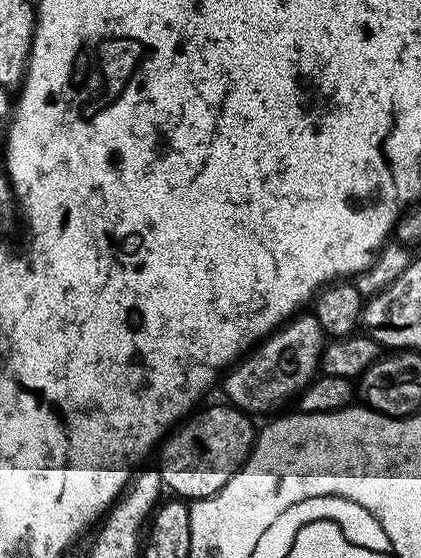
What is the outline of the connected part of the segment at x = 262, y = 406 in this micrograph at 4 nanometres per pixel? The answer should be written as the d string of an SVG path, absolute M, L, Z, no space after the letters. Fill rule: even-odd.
M306 311L303 312L301 315L295 315L291 317L290 320L286 322L286 324L281 325L280 328L274 330L274 332L271 333L270 336L267 337L265 341L255 345L252 350L253 355L247 355L241 358L241 360L231 365L229 369L225 370L224 380L221 382L221 385L223 384L222 389L224 392L226 392L225 400L229 402L229 404L233 405L235 409L240 409L242 410L242 412L249 413L251 415L259 415L258 413L270 413L266 415L277 414L279 410L281 410L278 408L280 408L281 405L285 403L285 401L293 402L295 398L297 398L298 394L301 393L302 390L305 389L306 386L309 385L310 382L313 381L315 377L319 376L320 366L322 364L322 351L324 346L327 344L327 341L328 338L326 334L322 332L320 323L317 321L317 319L314 318L313 312Z

